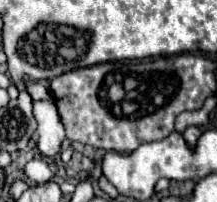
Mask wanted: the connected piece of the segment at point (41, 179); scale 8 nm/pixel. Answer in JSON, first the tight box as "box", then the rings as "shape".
{"box":[25,159,55,183],"shape":[[[31,159],[27,165],[25,165],[25,175],[37,183],[47,183],[55,177],[55,171],[51,171],[51,167],[41,161],[41,159]]]}

